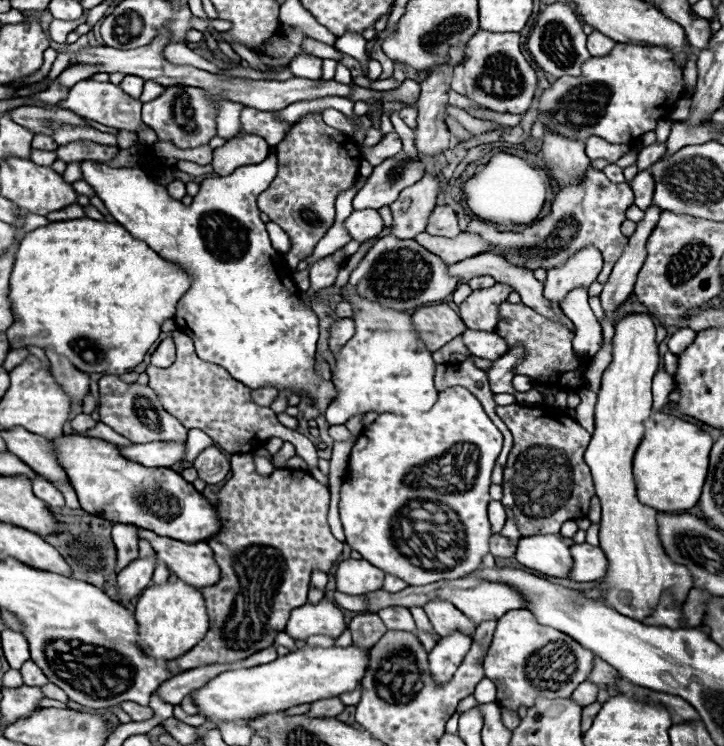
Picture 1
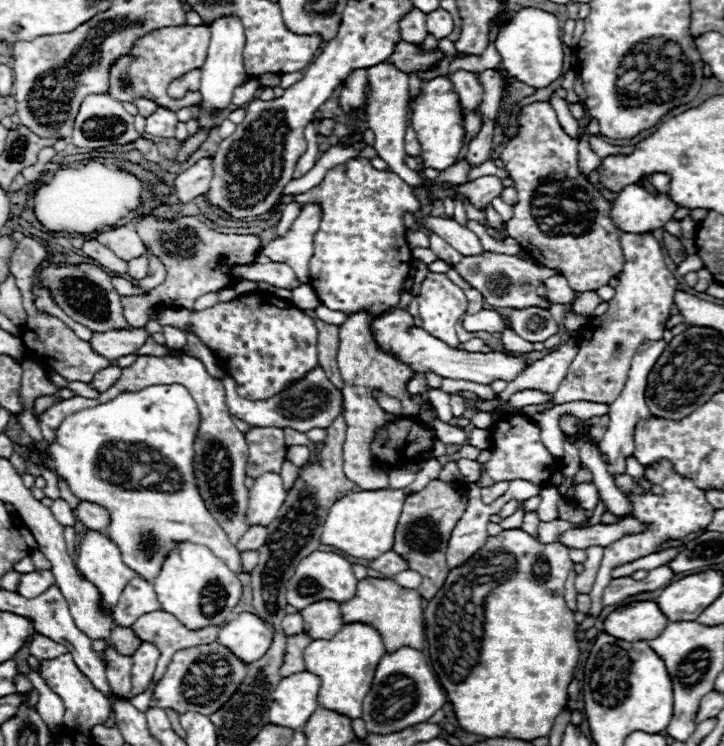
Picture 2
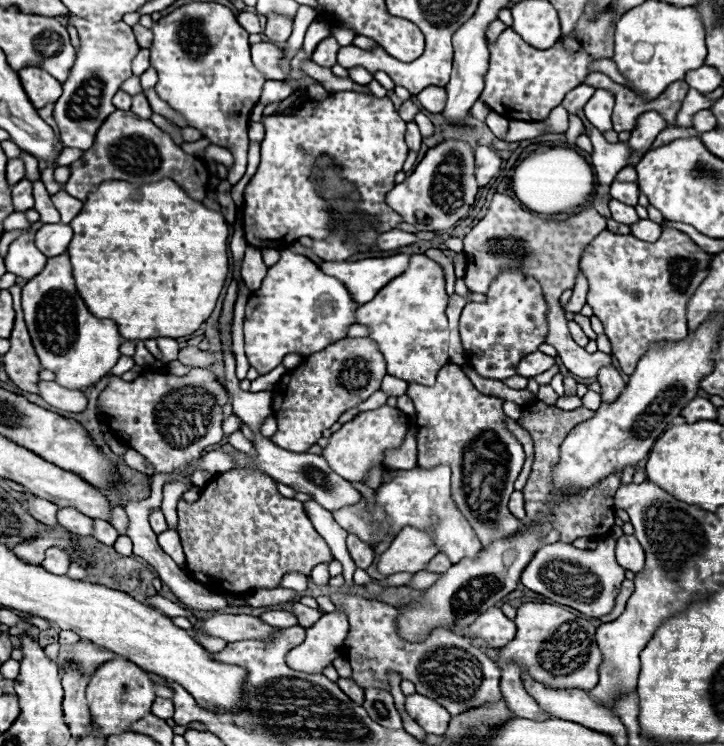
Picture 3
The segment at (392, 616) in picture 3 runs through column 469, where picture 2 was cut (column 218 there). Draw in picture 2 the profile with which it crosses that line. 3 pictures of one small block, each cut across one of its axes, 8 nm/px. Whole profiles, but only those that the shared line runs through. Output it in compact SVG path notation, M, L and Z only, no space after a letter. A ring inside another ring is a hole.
M218 640L212 644L200 644L194 648L186 648L174 654L170 660L166 674L154 688L152 706L174 710L178 716L186 710L198 710L200 714L214 714L218 706L224 706L230 700L230 694L238 690L242 678L246 676L246 662L242 662L238 656L234 656L232 650L226 650Z

